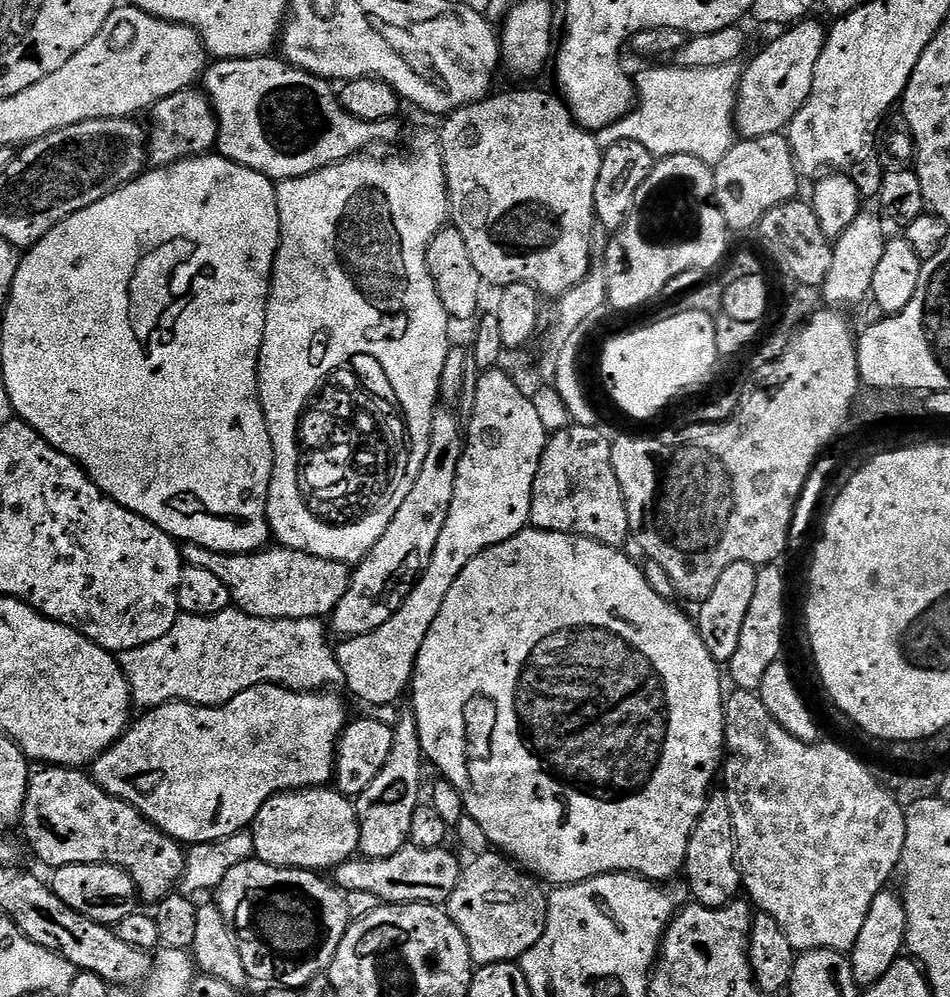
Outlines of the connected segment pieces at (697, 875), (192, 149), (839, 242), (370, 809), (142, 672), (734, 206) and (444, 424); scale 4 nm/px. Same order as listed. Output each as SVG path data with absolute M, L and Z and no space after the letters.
M709 795L708 804L704 807L688 843L688 858L684 863L683 875L688 876L691 899L707 908L725 908L741 895L740 861L736 858L736 831L727 796Z
M190 87L178 94L170 94L170 98L162 98L152 105L150 115L152 128L150 124L148 158L152 168L165 168L180 160L207 156L216 148L220 127L212 111L212 104L203 91Z
M861 211L860 216L854 218L854 222L850 222L850 226L846 226L844 233L834 241L830 274L826 274L826 282L822 285L824 300L828 303L825 305L860 304L863 300L869 299L874 282L874 270L878 267L886 243L885 221L875 211L873 212Z
M405 710L394 720L392 733L394 746L390 750L386 766L382 766L378 778L374 778L374 782L370 782L364 793L354 800L356 817L360 823L358 852L361 857L370 860L390 858L406 847L409 843L410 821L414 818L414 810L422 803L420 783L424 780L426 757L420 745L415 712Z
M239 610L213 616L181 614L158 642L126 650L118 659L137 709L177 702L219 708L242 690L259 684L279 684L296 692L332 690L335 684L343 685L342 666L338 666L336 649L328 636L323 619L267 620Z
M777 134L763 136L753 140L741 139L733 144L730 154L722 158L722 162L714 165L714 186L716 204L720 208L720 219L726 225L729 224L736 232L748 232L757 227L760 219L770 210L774 210L779 204L785 204L787 200L797 199L800 188L801 173L796 167L796 159L792 153L792 147L787 135Z
M437 407L434 427L430 430L430 450L426 450L422 470L418 470L418 474L412 478L408 486L409 494L403 499L403 505L399 506L398 514L390 518L390 526L386 526L386 534L382 534L374 550L370 550L370 554L366 554L364 559L355 565L350 586L346 594L342 594L342 602L338 602L338 606L331 614L330 628L335 635L337 632L337 637L361 636L370 630L378 630L382 622L389 620L400 609L414 585L422 578L426 566L430 566L430 558L434 558L434 548L438 546L442 526L446 526L446 514L450 514L450 502L454 502L454 478L458 478L458 462L464 453L466 439L462 420L459 420L448 408L451 407Z

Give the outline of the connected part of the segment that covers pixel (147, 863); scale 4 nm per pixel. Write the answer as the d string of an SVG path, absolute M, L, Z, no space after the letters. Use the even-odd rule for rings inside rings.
M36 766L28 773L28 793L26 794L26 802L24 803L24 815L22 817L22 829L24 828L24 836L28 839L28 844L32 847L32 852L44 864L49 864L49 869L55 870L62 866L78 866L79 864L109 864L115 868L121 868L126 874L130 874L130 878L134 882L139 899L144 900L149 906L155 906L161 900L173 895L174 889L181 883L184 874L185 845L174 837L166 835L160 828L155 828L149 820L143 816L134 806L130 806L130 802L126 802L117 796L111 796L106 790L102 790L102 786L98 786L95 780L87 771L77 770L74 768L62 768L59 766Z

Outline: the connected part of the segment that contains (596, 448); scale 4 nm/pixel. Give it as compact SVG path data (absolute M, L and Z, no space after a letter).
M575 422L551 433L548 445L540 459L538 474L534 478L534 490L530 502L531 527L544 532L561 532L585 536L602 542L611 548L623 549L630 540L630 518L626 514L626 502L622 498L622 486L618 486L618 474L614 474L612 440L600 426L582 426Z

